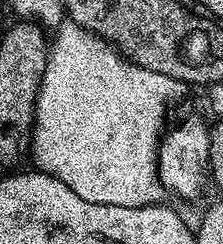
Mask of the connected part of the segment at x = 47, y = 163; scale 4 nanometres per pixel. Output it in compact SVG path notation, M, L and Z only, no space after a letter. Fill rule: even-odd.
M63 22L62 26L53 32L52 42L48 47L46 68L34 110L34 130L30 136L29 149L32 159L34 155L33 166L46 175L56 177L56 181L64 181L64 185L68 185L68 189L72 189L72 193L76 193L76 197L84 197L84 201L92 201L96 205L149 207L157 204L161 200L158 198L164 195L164 188L158 181L158 144L164 134L164 128L167 126L166 106L176 102L181 97L182 91L184 91L184 85L180 80L131 63L111 43L105 43L98 35L93 35L88 29L75 23Z

